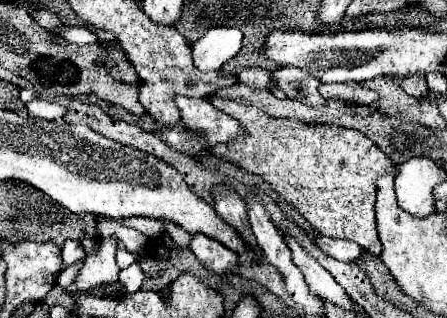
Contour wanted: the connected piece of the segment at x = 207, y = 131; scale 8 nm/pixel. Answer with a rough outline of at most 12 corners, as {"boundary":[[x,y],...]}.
{"boundary":[[177,97],[185,127],[213,145],[243,133],[207,99]]}

